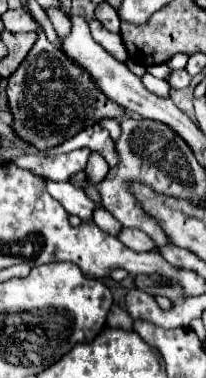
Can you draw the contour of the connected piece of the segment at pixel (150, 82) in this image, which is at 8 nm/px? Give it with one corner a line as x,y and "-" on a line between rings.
144,74
142,76
142,84
146,86
146,90
150,90
152,94
158,94
158,96
162,96
162,98
170,98
170,86
168,86
168,82
166,80
158,80
158,78
154,78
152,74

